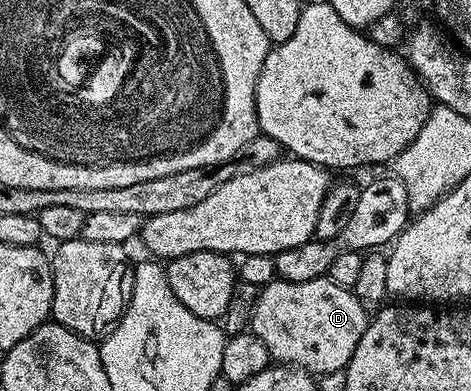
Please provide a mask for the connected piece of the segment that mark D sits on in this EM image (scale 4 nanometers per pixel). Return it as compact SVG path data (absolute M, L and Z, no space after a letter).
M330 276L308 281L271 279L267 286L260 288L249 329L265 343L272 362L294 365L312 375L339 375L346 369L353 351L357 351L368 320L368 306L361 303L355 290L341 287Z

